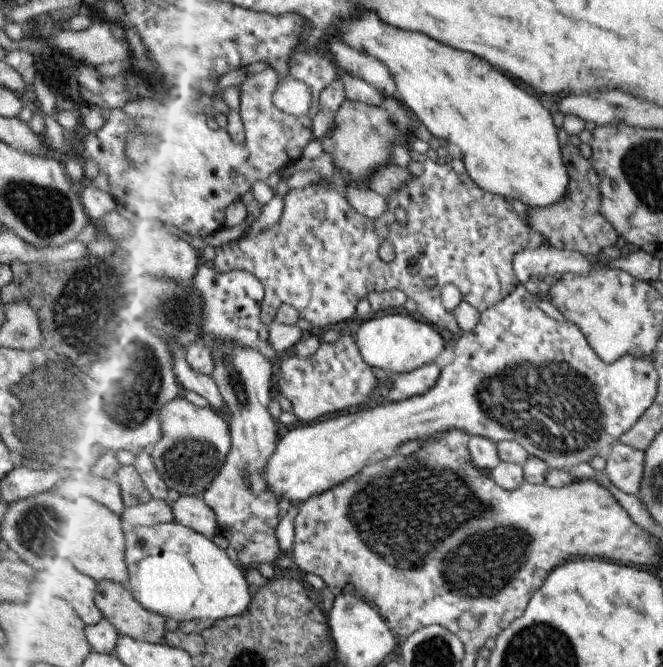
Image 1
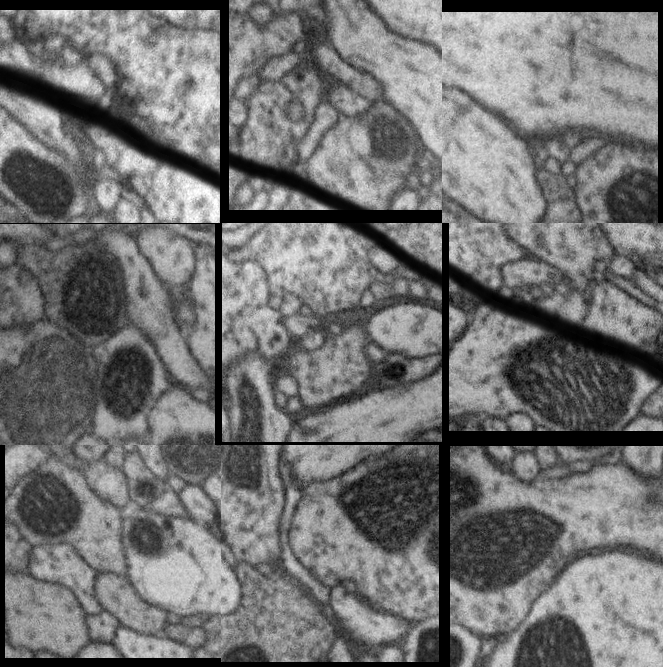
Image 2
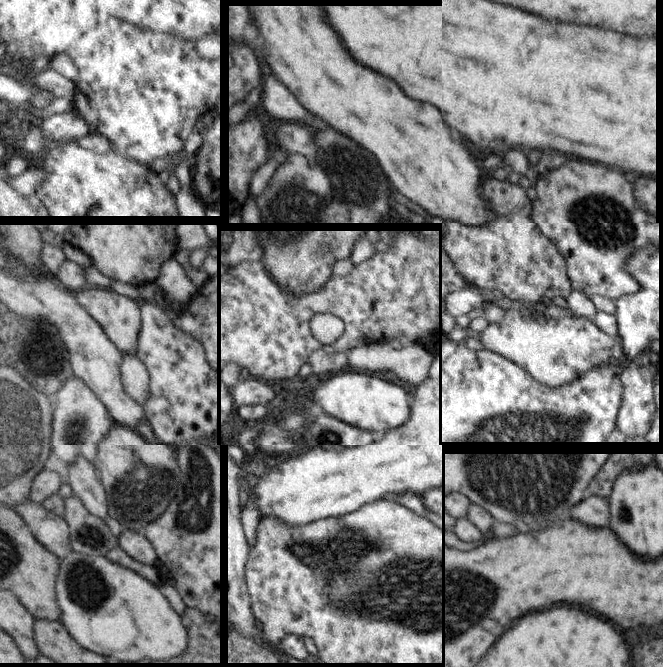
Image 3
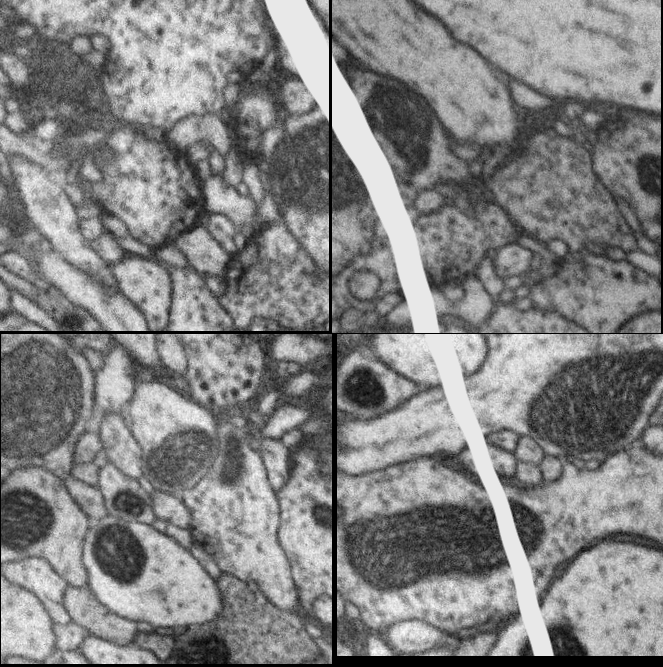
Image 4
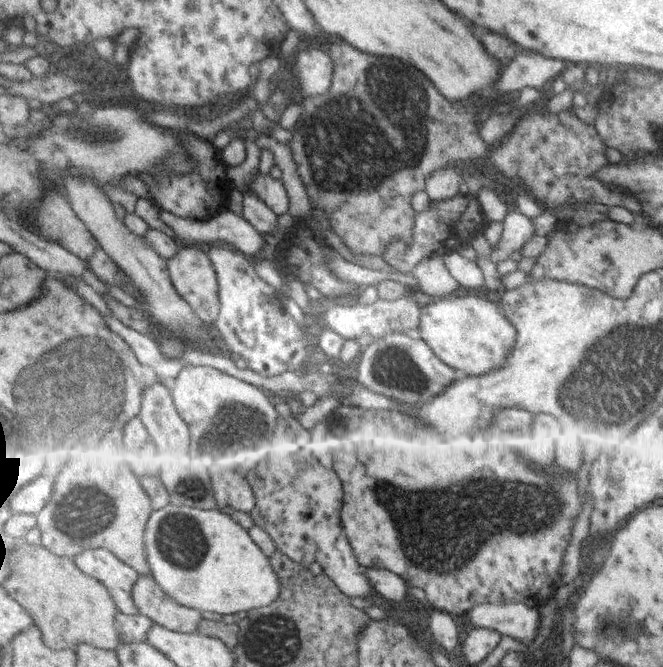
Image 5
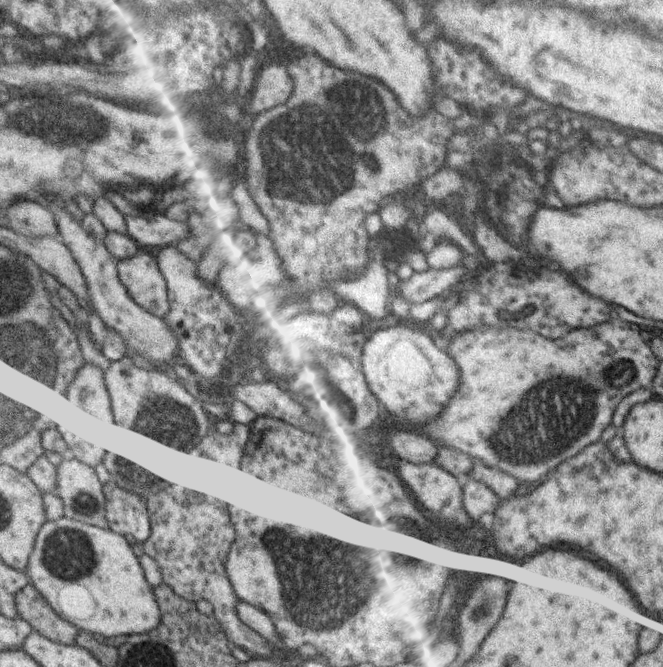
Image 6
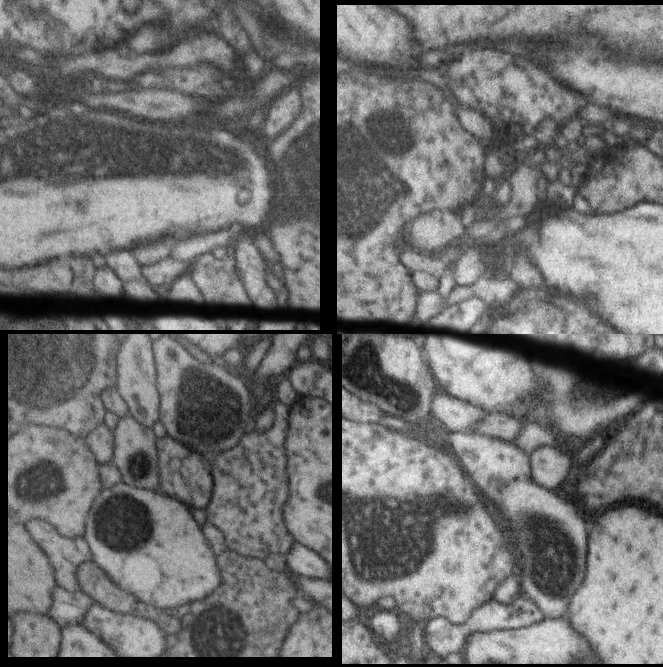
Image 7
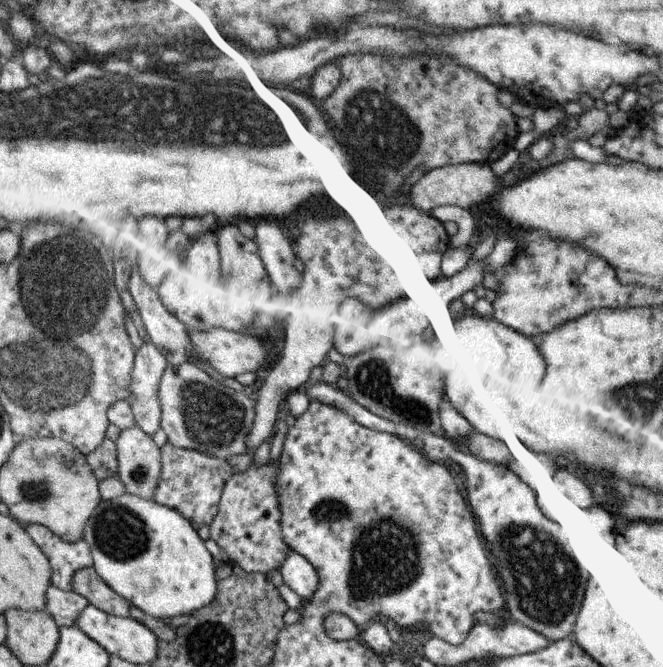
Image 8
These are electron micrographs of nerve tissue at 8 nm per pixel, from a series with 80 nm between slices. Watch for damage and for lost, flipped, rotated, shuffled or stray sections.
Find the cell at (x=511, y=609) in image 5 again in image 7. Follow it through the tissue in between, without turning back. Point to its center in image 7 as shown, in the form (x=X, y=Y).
(x=550, y=644)

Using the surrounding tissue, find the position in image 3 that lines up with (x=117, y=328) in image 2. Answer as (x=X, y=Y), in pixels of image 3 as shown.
(x=65, y=379)

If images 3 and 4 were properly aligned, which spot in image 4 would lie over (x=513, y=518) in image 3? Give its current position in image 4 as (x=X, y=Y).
(x=567, y=455)

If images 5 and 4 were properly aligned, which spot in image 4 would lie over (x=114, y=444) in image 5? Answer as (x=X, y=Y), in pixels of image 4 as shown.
(x=66, y=447)

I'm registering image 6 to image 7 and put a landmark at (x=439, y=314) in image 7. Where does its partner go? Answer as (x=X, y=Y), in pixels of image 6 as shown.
(x=402, y=276)

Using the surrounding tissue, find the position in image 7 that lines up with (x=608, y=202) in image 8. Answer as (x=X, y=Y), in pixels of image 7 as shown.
(x=573, y=250)

